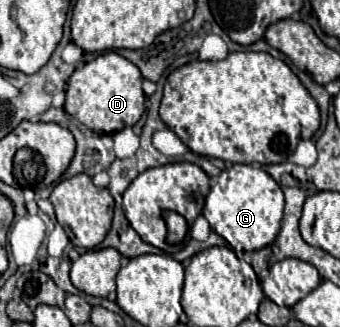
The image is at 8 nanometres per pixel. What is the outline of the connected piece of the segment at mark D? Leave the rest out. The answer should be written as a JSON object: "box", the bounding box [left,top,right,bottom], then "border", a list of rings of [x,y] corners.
{"box":[64,51,146,135],"border":[[[106,51],[70,75],[64,111],[74,115],[88,129],[110,135],[124,127],[132,127],[144,113],[144,101],[146,97],[142,91],[142,75],[138,67],[122,55]]]}

